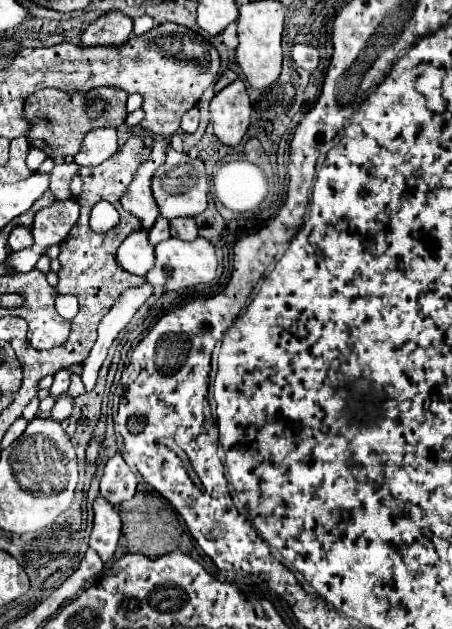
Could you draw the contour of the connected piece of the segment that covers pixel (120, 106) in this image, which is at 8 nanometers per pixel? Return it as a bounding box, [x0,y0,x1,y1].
[24,88,128,158]

